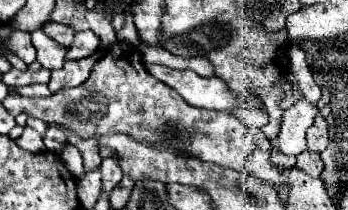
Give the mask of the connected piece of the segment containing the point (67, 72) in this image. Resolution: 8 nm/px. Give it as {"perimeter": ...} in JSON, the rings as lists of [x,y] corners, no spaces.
{"perimeter":[[[95,53],[91,57],[85,57],[85,59],[79,59],[79,61],[65,61],[65,65],[61,69],[53,69],[51,71],[51,81],[49,81],[49,89],[51,93],[63,89],[63,87],[75,87],[75,85],[81,85],[89,73],[91,73],[91,67],[93,63],[99,59],[101,55]]]}

